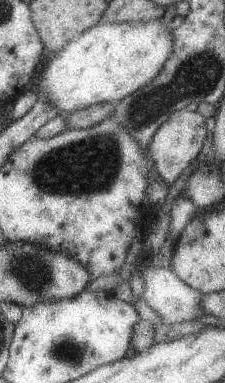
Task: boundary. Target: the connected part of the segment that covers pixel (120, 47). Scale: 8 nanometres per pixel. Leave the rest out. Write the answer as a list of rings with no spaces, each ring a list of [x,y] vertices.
[[[161,19],[132,23],[103,23],[91,27],[75,40],[68,42],[63,50],[55,53],[49,60],[41,78],[33,87],[39,95],[47,95],[60,110],[60,114],[73,112],[97,103],[112,103],[122,100],[127,95],[141,90],[163,70],[163,65],[174,49],[174,36],[171,24],[166,25]]]

